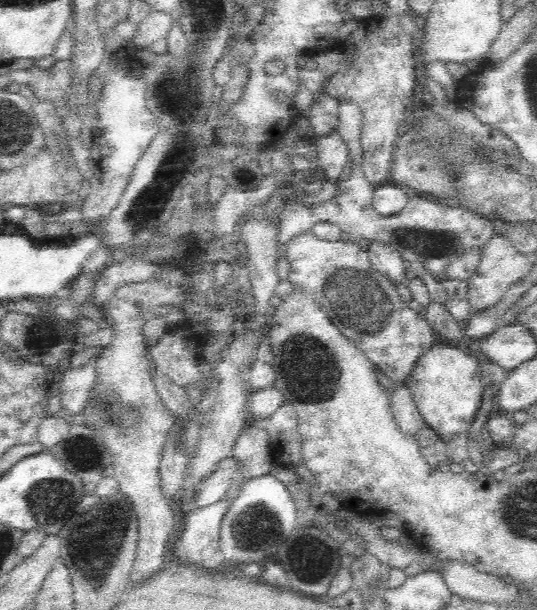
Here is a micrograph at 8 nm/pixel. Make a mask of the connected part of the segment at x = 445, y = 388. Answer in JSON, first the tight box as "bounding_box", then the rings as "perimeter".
{"bounding_box":[404,341,486,438],"perimeter":[[[437,341],[421,355],[413,373],[404,383],[424,423],[434,429],[439,437],[447,438],[455,437],[471,427],[486,385],[477,355],[467,354],[457,347]]]}

